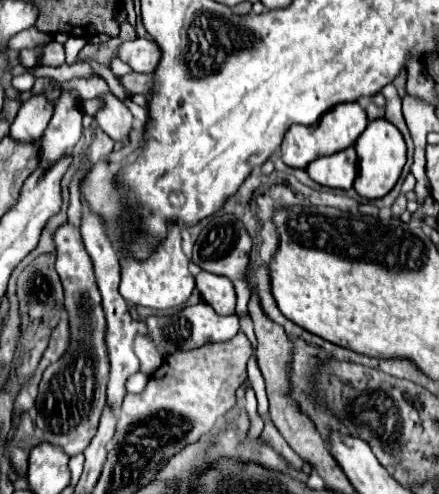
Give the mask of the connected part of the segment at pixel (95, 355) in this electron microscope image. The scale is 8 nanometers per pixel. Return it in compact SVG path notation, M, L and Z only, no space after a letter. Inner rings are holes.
M64 223L56 231L54 243L56 243L56 253L58 253L56 271L62 279L64 293L66 293L66 311L68 311L68 319L70 319L70 343L68 343L66 353L56 363L50 363L42 375L40 393L36 397L36 409L38 409L36 425L38 425L38 429L42 429L46 441L64 447L64 451L68 455L76 455L76 453L82 453L88 447L88 443L92 441L92 437L96 435L96 427L98 427L102 409L106 405L106 399L104 399L104 391L108 385L108 349L104 347L106 319L104 319L104 311L102 311L100 291L96 287L96 279L94 279L92 259L88 257L86 249L84 249L80 231L74 229L70 223Z

